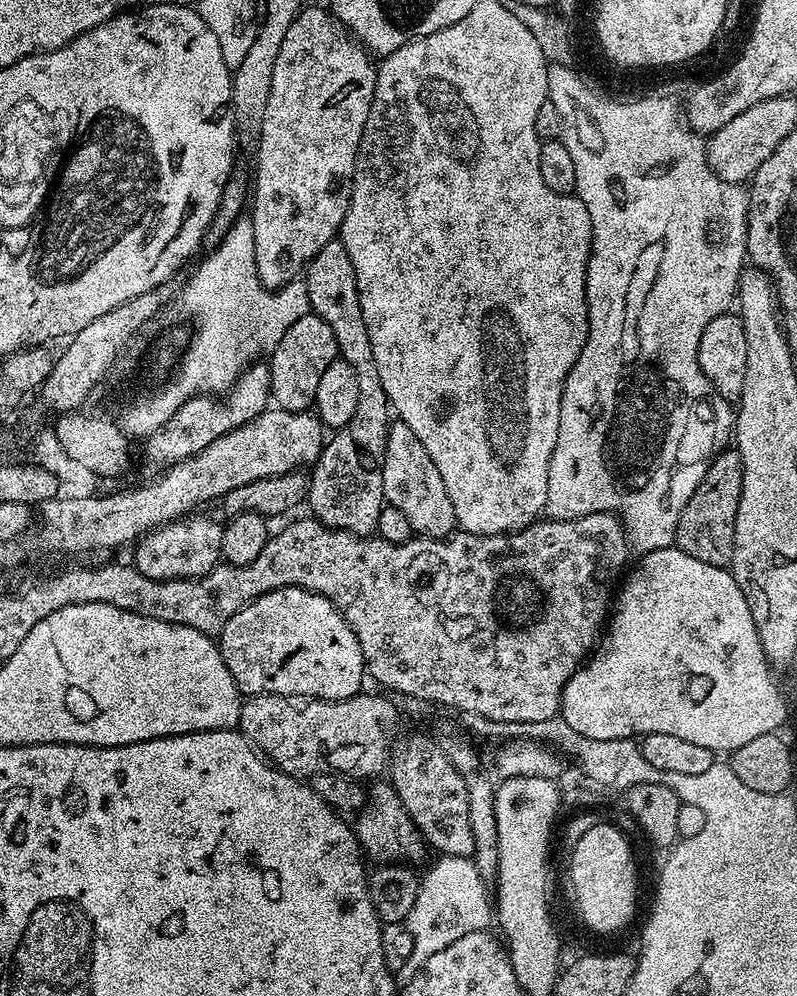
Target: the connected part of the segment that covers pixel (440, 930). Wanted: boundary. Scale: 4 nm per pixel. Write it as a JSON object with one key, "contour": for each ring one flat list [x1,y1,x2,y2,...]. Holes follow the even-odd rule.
{"contour":[[441,855,440,861,425,874,419,877,416,886,416,897,406,917,406,930,412,935,412,952,408,955,407,967,418,970,438,950,446,950,450,942,458,942,471,932,482,932,494,920,494,904,490,899,489,885,481,882,476,871,475,859,468,858,463,863,452,856],[464,864,469,874,464,880,461,877]]}

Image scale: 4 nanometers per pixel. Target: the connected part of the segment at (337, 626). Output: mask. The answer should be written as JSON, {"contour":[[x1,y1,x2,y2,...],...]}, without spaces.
{"contour":[[279,588,273,592,262,594,256,600,251,600,245,608,238,610,238,614,234,614,234,618,230,618,230,622,226,622,226,626,220,631,218,637,218,647,222,654,222,658,226,662,226,666,230,670,230,674,234,678,237,688,240,689,245,697,271,694,274,696,287,696,289,698,308,696,304,698,345,700,346,698,357,695,357,693,363,689,360,687,363,686,364,680,366,681,364,655,358,646,358,638,354,634,354,630,350,630,350,626,344,621,344,616,328,601,328,599,326,599,326,597,319,596,313,592,307,592,301,588]]}

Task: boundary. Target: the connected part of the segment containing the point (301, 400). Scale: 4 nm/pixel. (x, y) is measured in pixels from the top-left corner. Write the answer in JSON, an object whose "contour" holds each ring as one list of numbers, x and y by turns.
{"contour":[[315,314,298,318,298,322,294,322,286,334,282,334,266,360,271,403,291,412,309,411,316,403,318,382,322,374,326,374,326,366,330,366,330,362,337,358,334,330,330,330,328,323]]}

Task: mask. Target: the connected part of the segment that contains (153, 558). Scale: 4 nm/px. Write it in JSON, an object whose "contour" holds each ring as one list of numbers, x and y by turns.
{"contour":[[200,514,185,515,140,536,135,545,135,568,146,574,146,578,155,580,193,580,195,576,204,576,211,568,221,563,224,524,211,520,208,516,196,515]]}

